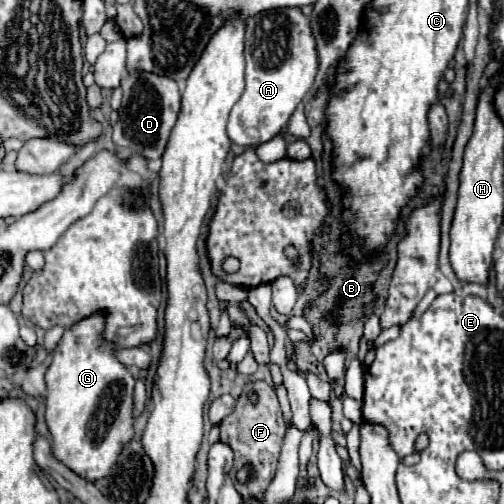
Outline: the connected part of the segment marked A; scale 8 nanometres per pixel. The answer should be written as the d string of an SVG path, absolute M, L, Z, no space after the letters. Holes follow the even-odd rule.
M276 8L246 20L246 90L230 112L228 136L234 144L254 148L282 132L302 98L312 90L318 52L310 18L300 8ZM250 132L256 134L250 134Z

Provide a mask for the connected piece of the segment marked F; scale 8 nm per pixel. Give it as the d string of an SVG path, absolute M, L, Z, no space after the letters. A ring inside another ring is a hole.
M256 380L252 384L248 384L244 390L242 390L242 396L238 398L238 404L236 404L236 410L226 416L222 420L222 426L220 426L220 440L224 440L226 444L232 446L236 458L234 458L234 466L232 466L232 482L236 486L236 490L242 494L242 496L256 496L256 498L262 498L264 490L266 490L266 482L272 482L274 478L274 472L276 472L276 464L278 464L278 454L280 454L280 446L282 446L282 438L284 438L284 430L286 430L286 424L284 424L284 418L282 418L282 410L280 410L280 404L278 404L278 398L276 398L276 392L274 388L270 388L266 382L262 380ZM256 394L258 400L252 402L250 396ZM242 466L252 466L254 470L254 476L242 484L238 482L236 478L236 472L242 468Z

